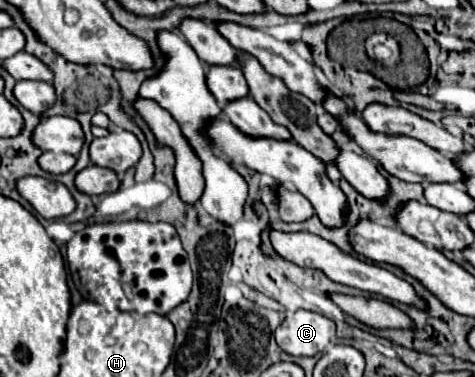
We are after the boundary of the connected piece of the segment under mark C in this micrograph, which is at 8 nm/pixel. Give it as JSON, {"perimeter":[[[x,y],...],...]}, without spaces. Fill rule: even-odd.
{"perimeter":[[[300,309],[282,321],[282,325],[274,331],[274,339],[288,355],[314,357],[324,351],[334,333],[336,325],[332,319]]]}

